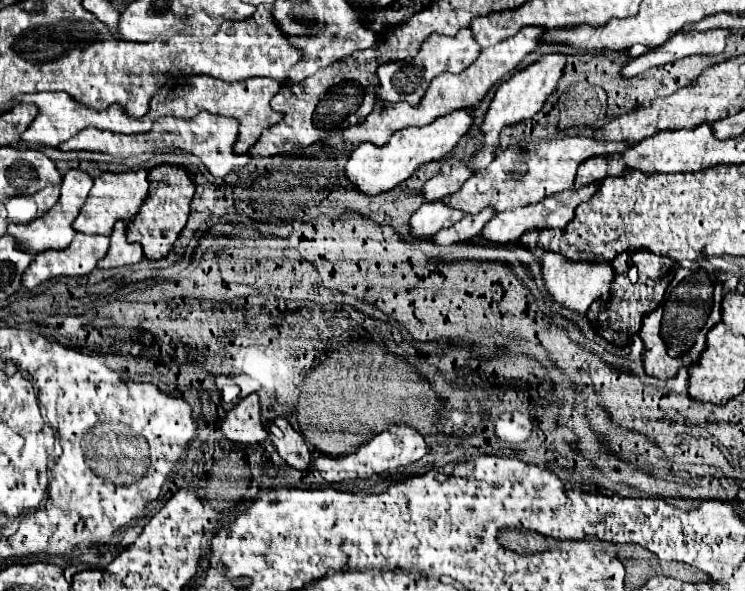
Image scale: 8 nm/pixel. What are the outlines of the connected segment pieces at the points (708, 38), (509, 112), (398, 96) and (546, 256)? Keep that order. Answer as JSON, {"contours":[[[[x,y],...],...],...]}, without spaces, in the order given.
{"contours":[[[[711,29],[711,31],[679,31],[669,39],[669,43],[663,43],[661,47],[651,49],[645,55],[639,55],[631,59],[623,67],[625,77],[639,75],[651,67],[673,63],[677,59],[689,57],[689,55],[719,55],[725,49],[725,39],[729,37],[727,29]]],[[[547,53],[543,55],[539,61],[527,65],[525,69],[517,71],[509,81],[501,83],[491,105],[489,105],[489,111],[485,115],[485,121],[481,125],[481,131],[485,135],[485,147],[473,155],[473,159],[467,163],[471,169],[481,169],[481,167],[487,167],[493,157],[495,157],[495,147],[499,145],[499,131],[503,129],[503,125],[513,125],[517,121],[523,121],[523,119],[529,119],[533,117],[541,107],[543,103],[547,101],[547,97],[555,91],[559,79],[563,77],[563,69],[565,69],[565,61],[567,61],[567,55],[565,53]]],[[[469,27],[461,29],[453,37],[433,33],[421,45],[421,51],[419,51],[417,57],[407,59],[407,61],[389,61],[389,63],[383,63],[377,69],[377,75],[379,75],[377,93],[385,101],[407,101],[411,105],[419,105],[425,91],[427,91],[427,87],[429,87],[429,83],[437,75],[441,75],[445,71],[451,71],[451,73],[463,71],[465,67],[469,67],[479,57],[479,53],[481,53],[481,47],[479,47],[479,43],[473,37],[473,31]]],[[[543,251],[543,277],[545,277],[545,285],[555,301],[563,303],[565,307],[569,307],[573,311],[585,313],[595,299],[603,299],[603,301],[609,299],[615,271],[613,271],[613,265],[605,259],[597,259],[593,263],[591,261],[571,261],[561,253]]]]}

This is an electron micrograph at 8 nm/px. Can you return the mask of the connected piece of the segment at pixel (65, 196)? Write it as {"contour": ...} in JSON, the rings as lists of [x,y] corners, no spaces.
{"contour":[[[81,169],[67,171],[65,177],[63,177],[59,201],[43,217],[31,221],[31,223],[17,223],[17,225],[13,223],[13,225],[9,225],[7,233],[13,235],[17,239],[17,245],[21,243],[21,247],[25,247],[25,251],[29,251],[29,253],[41,253],[41,251],[47,251],[47,249],[65,249],[77,233],[73,229],[73,221],[79,215],[91,187],[93,187],[93,177],[89,173],[85,173]]]}

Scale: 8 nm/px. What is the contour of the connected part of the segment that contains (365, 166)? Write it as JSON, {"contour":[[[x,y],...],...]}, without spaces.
{"contour":[[[459,109],[443,117],[437,117],[435,123],[429,123],[425,127],[401,129],[393,133],[393,137],[381,147],[375,143],[361,143],[357,149],[353,149],[345,165],[345,173],[363,193],[377,195],[381,191],[389,191],[399,183],[403,183],[405,179],[409,179],[419,165],[433,159],[441,159],[447,153],[451,153],[461,141],[461,137],[471,129],[471,125],[473,125],[473,109]]]}

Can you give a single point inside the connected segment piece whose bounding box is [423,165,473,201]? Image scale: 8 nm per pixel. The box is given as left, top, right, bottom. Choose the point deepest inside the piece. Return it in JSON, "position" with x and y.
{"position":[442,184]}

